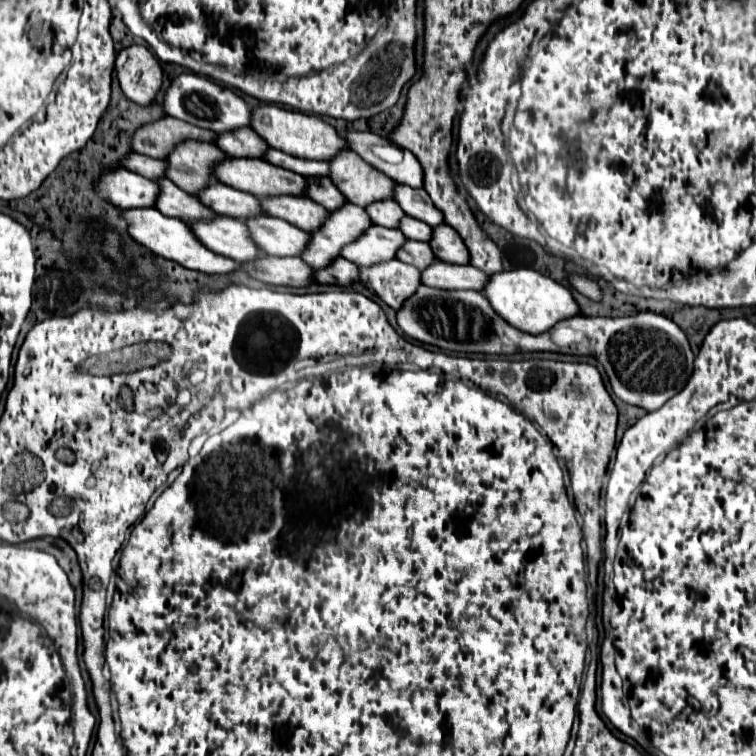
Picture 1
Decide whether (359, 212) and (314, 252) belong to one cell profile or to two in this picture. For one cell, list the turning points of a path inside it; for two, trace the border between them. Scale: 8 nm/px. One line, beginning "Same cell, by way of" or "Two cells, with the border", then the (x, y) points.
Same cell, by way of (329, 247)

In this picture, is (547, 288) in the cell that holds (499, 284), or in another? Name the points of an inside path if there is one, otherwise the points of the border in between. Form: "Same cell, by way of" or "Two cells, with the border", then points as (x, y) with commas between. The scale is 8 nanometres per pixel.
Same cell, by way of (517, 296)

